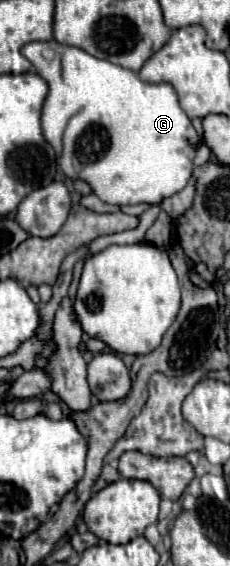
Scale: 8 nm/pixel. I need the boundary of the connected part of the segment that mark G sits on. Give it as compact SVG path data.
M56 40L30 42L30 44L26 44L26 46L22 48L22 54L32 62L32 66L36 68L36 72L38 72L48 84L48 94L46 100L44 100L44 108L42 108L42 132L44 132L46 142L54 148L56 154L60 154L60 150L62 150L63 132L66 128L66 132L64 132L64 150L62 150L62 154L60 154L60 158L58 158L58 166L62 168L62 172L64 172L68 178L72 178L72 180L78 180L78 178L80 178L80 180L88 182L90 188L92 188L92 192L94 192L100 200L104 200L106 204L118 204L118 206L122 206L122 204L160 204L162 200L166 200L166 198L170 198L172 194L180 192L180 190L188 184L188 180L190 180L190 176L192 176L192 168L194 168L194 164L192 164L194 152L196 152L196 148L200 146L202 136L194 130L194 126L192 126L190 118L186 116L186 112L182 112L182 108L180 108L180 104L178 104L178 96L176 96L176 92L174 92L174 88L172 88L170 84L148 84L148 82L142 82L142 80L138 78L138 74L134 74L132 70L126 70L126 68L122 68L122 66L116 66L116 64L112 64L112 62L108 62L108 60L94 58L94 56L90 56L88 52L84 52L84 50L80 50L80 48L72 48L72 46L58 44Z

